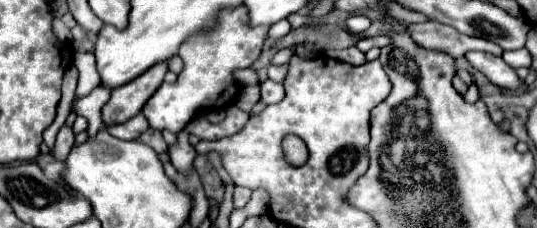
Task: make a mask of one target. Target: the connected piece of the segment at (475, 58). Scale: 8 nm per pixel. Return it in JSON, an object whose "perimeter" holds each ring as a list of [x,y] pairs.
{"perimeter":[[[467,52],[465,58],[475,70],[483,72],[495,86],[509,88],[509,90],[515,90],[521,86],[521,80],[517,78],[515,70],[509,64],[505,64],[503,58],[493,56],[489,52]]]}

